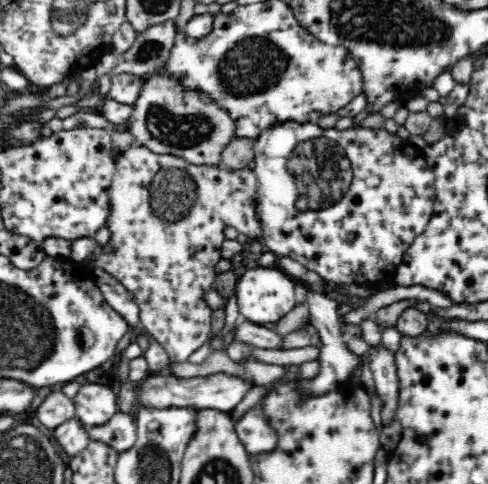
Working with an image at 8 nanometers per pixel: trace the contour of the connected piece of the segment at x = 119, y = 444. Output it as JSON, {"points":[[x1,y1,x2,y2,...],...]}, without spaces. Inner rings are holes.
{"points":[[118,410,106,425,87,427,91,440,100,440,116,451,123,452,136,445,137,420,134,412]]}

